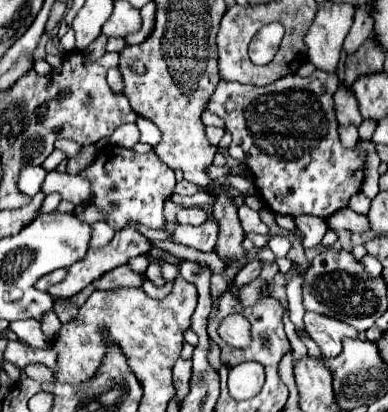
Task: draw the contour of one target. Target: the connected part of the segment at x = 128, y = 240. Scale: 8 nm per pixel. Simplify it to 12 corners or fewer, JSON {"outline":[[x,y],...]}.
{"outline":[[136,229],[90,249],[46,293],[70,299],[114,267],[152,249]]}

